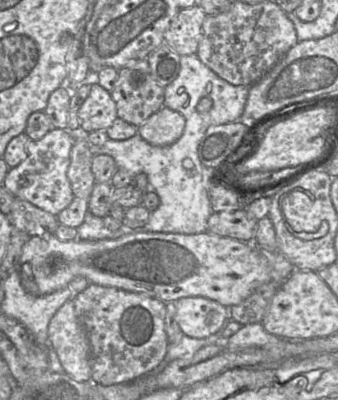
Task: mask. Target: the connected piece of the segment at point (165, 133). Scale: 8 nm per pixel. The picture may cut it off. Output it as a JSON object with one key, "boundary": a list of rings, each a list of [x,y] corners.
{"boundary":[[[163,106],[137,128],[137,134],[151,145],[168,146],[182,136],[185,123],[182,114]]]}

